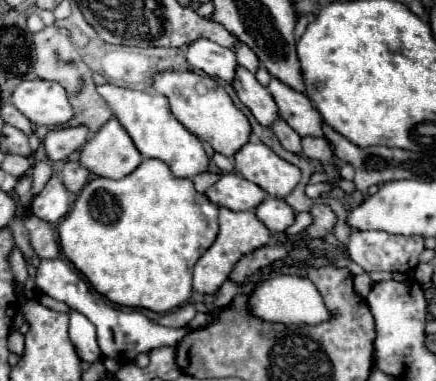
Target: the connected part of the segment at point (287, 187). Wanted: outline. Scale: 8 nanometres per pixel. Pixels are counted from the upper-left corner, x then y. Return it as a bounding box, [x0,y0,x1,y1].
[235,142,301,198]

